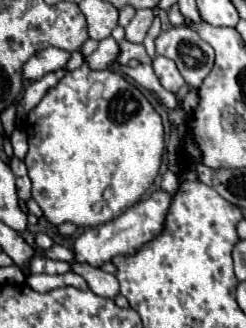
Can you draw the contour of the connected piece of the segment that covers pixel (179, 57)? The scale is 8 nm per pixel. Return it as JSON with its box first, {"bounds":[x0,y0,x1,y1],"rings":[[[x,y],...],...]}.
{"bounds":[155,26,213,88],"rings":[[[189,26],[169,28],[167,32],[161,32],[155,44],[159,56],[177,62],[177,68],[189,86],[199,88],[203,84],[203,78],[207,78],[211,72],[213,50]]]}

